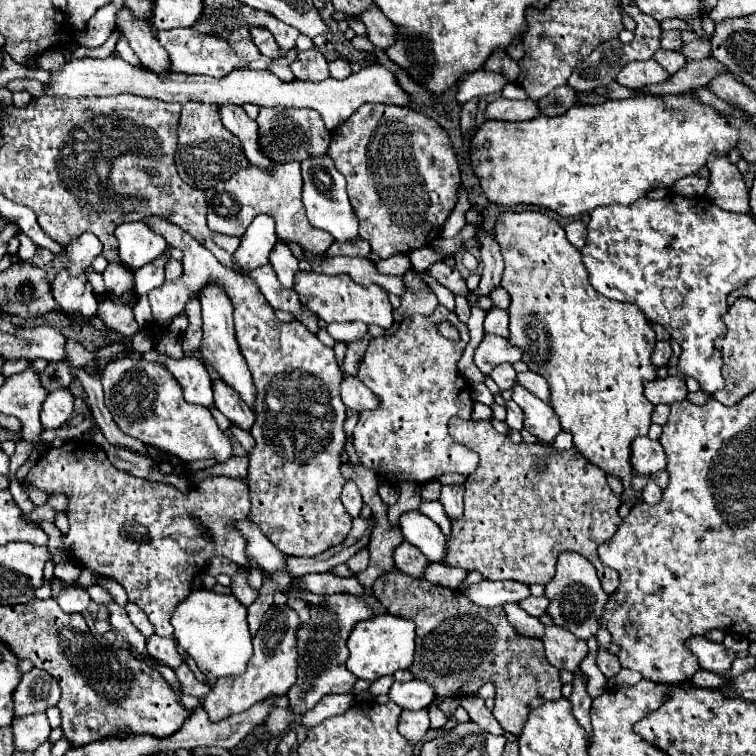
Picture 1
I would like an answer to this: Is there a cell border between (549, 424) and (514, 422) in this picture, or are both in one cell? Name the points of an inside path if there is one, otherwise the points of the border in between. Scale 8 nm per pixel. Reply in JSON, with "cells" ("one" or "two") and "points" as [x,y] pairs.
{"cells":"two","points":[[512,400],[522,408],[522,411],[524,411],[525,428]]}

